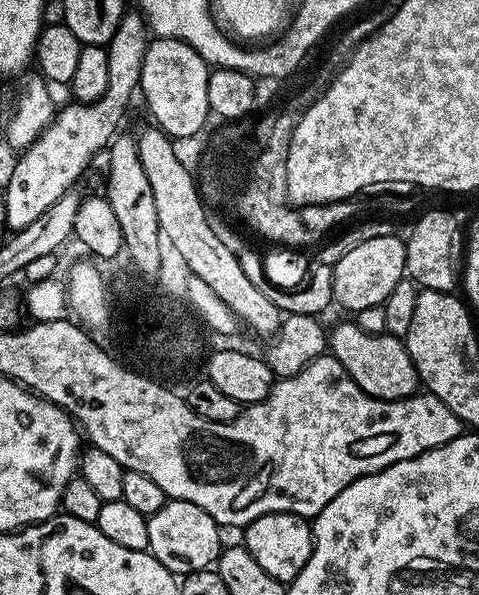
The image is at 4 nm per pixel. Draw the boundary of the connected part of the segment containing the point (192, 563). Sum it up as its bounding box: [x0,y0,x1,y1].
[148,500,224,576]

